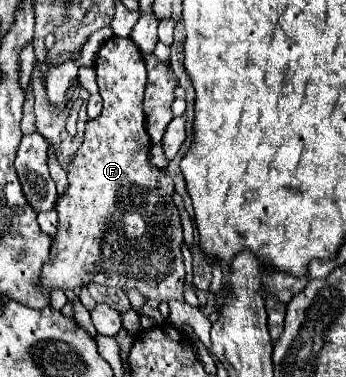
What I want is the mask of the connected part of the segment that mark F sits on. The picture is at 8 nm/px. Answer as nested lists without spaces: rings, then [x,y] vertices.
[[[109,38],[101,44],[95,58],[97,86],[103,98],[103,110],[97,118],[85,122],[85,136],[77,152],[67,166],[69,186],[57,200],[57,234],[51,244],[51,258],[43,264],[39,284],[47,290],[67,290],[89,282],[115,286],[115,288],[137,288],[143,296],[157,302],[183,300],[185,266],[183,266],[183,230],[179,208],[173,202],[173,180],[171,176],[153,166],[149,160],[151,138],[145,130],[143,114],[143,92],[145,92],[145,62],[131,38]]]

